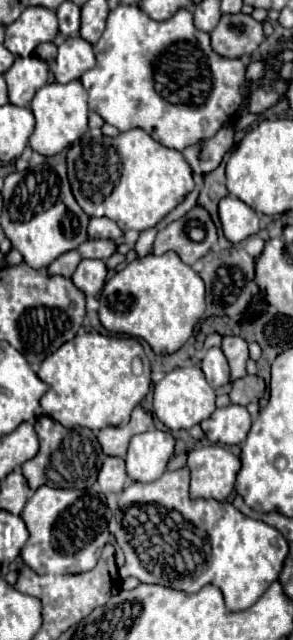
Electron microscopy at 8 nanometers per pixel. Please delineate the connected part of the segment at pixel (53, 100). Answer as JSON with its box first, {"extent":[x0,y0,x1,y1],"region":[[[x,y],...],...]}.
{"extent":[29,80,89,156],"region":[[[79,80],[69,84],[59,84],[59,82],[45,84],[31,100],[31,110],[35,114],[37,126],[29,138],[29,146],[43,156],[59,154],[61,150],[71,146],[75,140],[79,140],[87,132],[87,114],[89,114],[87,90],[83,88]]]}

